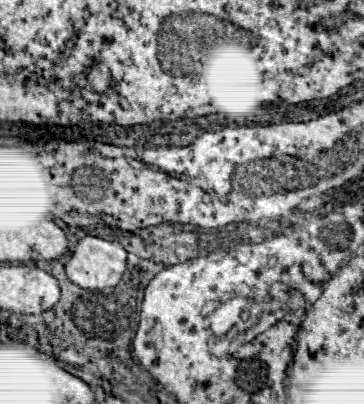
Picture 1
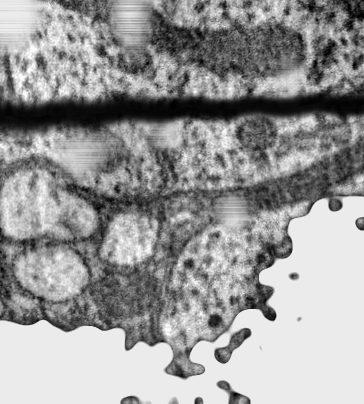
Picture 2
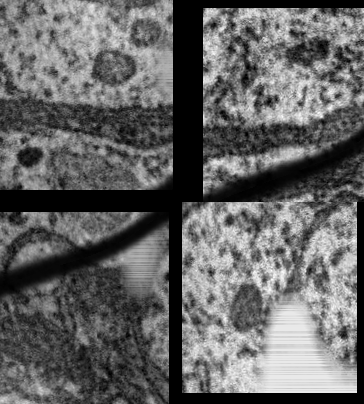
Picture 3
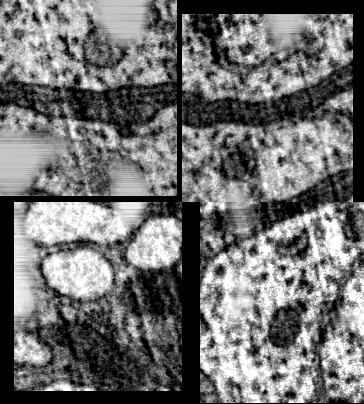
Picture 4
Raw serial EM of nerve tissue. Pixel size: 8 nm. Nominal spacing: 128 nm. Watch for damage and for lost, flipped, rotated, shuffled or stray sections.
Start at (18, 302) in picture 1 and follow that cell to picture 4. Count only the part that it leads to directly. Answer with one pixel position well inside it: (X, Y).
(83, 274)

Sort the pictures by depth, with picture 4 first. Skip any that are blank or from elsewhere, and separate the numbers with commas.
4, 3, 2, 1

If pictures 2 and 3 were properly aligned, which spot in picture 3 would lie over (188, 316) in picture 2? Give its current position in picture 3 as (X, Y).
(162, 318)

